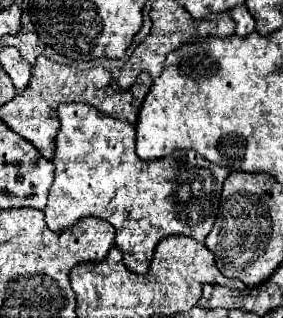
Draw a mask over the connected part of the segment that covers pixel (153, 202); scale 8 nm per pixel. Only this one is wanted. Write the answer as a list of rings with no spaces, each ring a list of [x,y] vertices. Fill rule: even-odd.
[[[61,104],[59,110],[61,130],[55,138],[55,180],[49,190],[49,202],[45,208],[45,222],[53,232],[63,232],[75,226],[77,220],[95,216],[107,220],[115,226],[117,232],[117,246],[123,250],[123,262],[131,272],[147,274],[149,262],[153,258],[153,250],[161,238],[171,234],[191,236],[199,242],[211,232],[211,226],[217,216],[217,204],[221,196],[221,188],[229,170],[217,166],[195,150],[175,150],[171,156],[155,162],[141,164],[139,170],[139,156],[135,154],[135,128],[129,122],[115,120],[93,106],[87,104]]]

